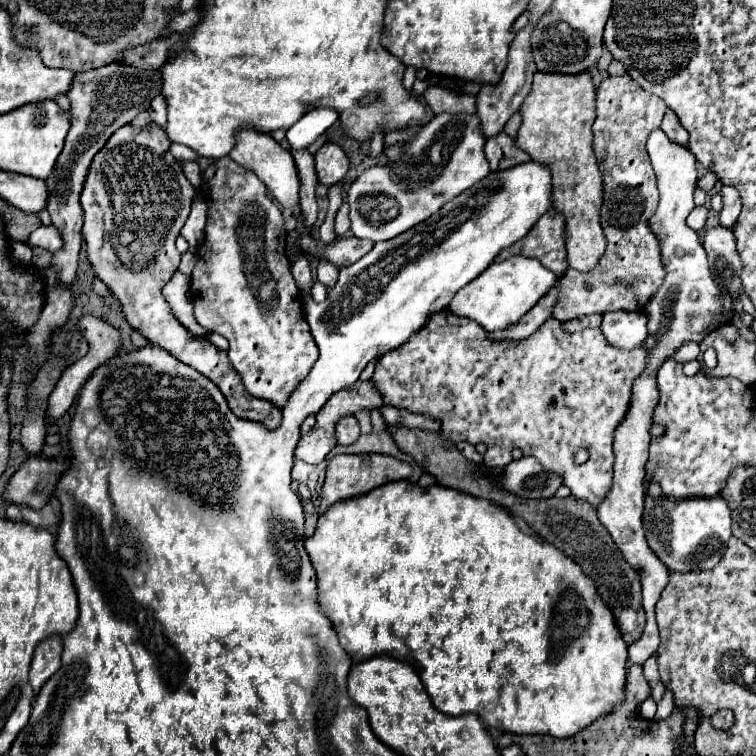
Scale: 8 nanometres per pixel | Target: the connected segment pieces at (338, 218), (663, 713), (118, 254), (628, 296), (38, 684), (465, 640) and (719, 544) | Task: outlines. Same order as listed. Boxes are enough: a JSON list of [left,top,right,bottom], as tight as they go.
[[334,202,350,238],[654,689,674,721],[80,122,282,432],[554,74,666,320],[30,636,62,694],[304,480,626,738],[644,496,732,572]]

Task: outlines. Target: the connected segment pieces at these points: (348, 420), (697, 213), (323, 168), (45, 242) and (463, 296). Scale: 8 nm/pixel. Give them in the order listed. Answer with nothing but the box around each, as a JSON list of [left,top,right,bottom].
[[336,416,360,444],[688,206,708,232],[314,142,352,186],[26,226,62,252],[450,256,556,332]]

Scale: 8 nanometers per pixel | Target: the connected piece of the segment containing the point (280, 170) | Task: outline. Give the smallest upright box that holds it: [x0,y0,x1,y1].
[230,132,300,212]

